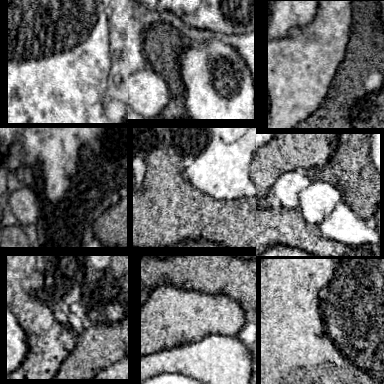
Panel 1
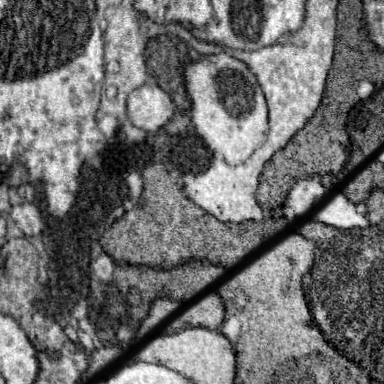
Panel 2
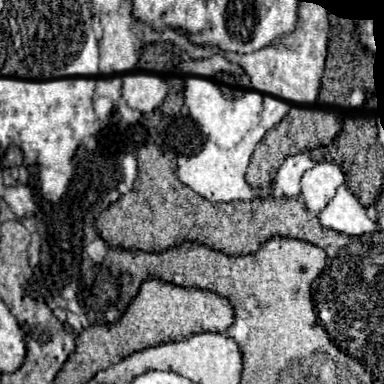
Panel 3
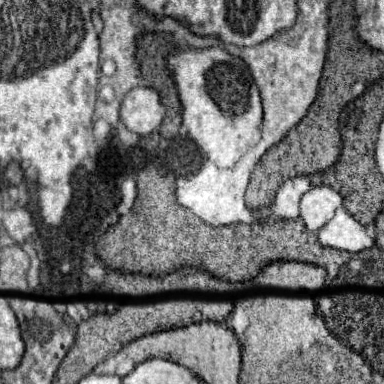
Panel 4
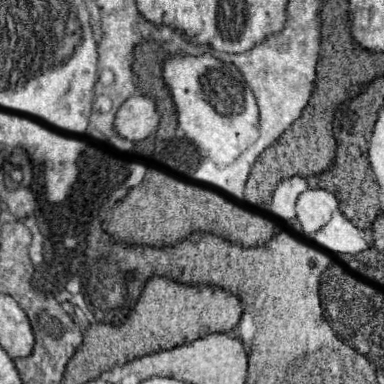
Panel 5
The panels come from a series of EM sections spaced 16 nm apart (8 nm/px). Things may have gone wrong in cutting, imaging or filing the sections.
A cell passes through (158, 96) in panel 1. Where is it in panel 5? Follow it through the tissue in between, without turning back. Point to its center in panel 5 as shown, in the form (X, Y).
(136, 120)

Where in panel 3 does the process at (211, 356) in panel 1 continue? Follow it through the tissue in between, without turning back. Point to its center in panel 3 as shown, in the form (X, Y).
(214, 360)

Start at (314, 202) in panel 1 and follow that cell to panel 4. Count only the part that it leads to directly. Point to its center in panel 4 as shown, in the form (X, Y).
(317, 207)

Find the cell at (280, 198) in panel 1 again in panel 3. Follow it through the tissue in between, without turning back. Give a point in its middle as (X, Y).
(288, 177)

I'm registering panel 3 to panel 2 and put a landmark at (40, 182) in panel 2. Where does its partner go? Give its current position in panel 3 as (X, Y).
(34, 166)

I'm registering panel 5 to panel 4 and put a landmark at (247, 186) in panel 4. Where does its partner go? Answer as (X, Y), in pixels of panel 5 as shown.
(246, 182)

